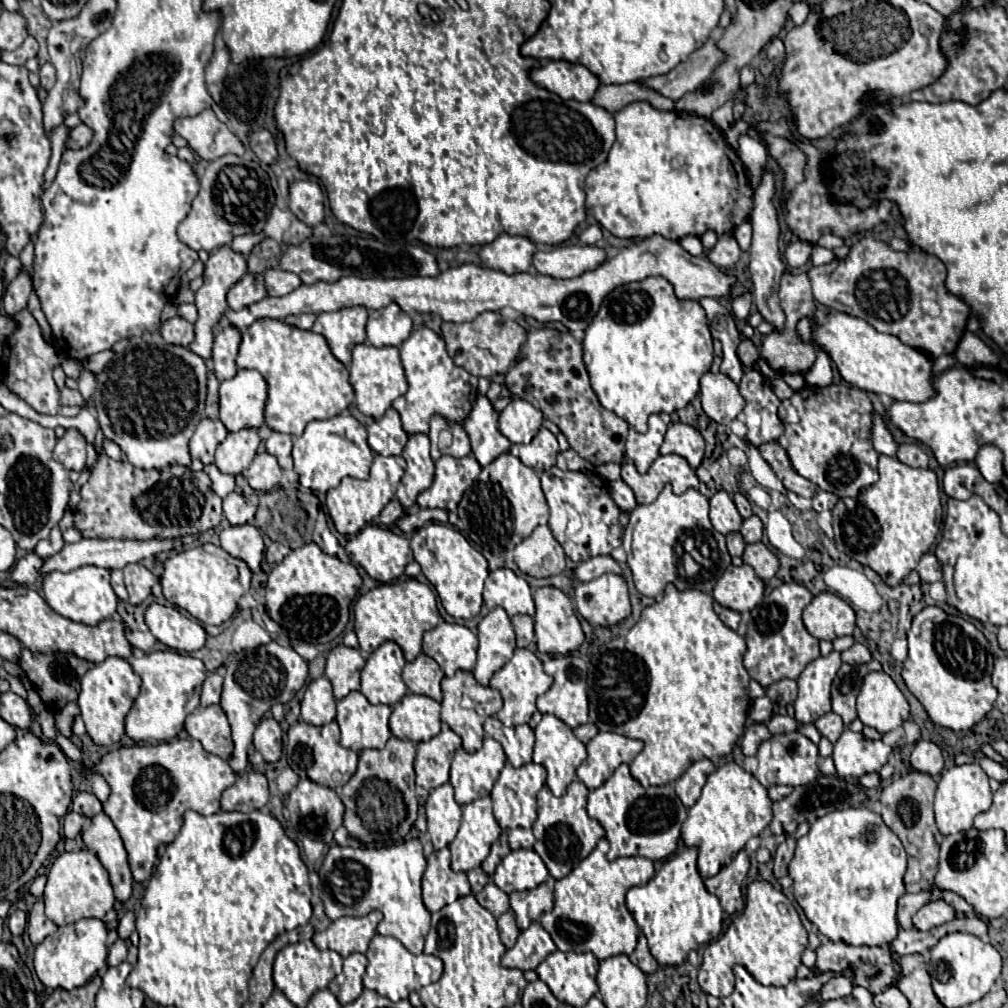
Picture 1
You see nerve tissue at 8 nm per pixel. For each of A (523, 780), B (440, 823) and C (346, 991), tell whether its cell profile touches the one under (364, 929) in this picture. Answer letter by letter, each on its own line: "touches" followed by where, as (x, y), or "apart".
A: apart
B: apart
C: touches (354, 952)

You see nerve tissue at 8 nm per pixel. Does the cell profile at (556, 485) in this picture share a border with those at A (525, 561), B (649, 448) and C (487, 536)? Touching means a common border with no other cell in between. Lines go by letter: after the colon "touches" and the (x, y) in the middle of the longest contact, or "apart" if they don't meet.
A: touches (558, 542)
B: apart
C: touches (545, 497)

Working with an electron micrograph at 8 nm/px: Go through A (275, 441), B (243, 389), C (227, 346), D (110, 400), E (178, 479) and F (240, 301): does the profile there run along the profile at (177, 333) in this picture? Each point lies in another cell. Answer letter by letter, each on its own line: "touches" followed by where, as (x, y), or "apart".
A: apart
B: apart
C: apart
D: touches (173, 344)
E: apart
F: apart

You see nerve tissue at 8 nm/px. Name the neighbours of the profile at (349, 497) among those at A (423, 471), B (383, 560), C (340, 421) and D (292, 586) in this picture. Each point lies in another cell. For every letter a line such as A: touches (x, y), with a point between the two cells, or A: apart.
A: touches (401, 476)
B: touches (362, 528)
C: touches (353, 476)
D: apart

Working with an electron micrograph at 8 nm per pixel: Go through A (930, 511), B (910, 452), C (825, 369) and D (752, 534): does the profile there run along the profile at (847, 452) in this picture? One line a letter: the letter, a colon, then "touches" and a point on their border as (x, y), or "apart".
A: touches (866, 487)
B: apart
C: touches (821, 386)
D: apart

